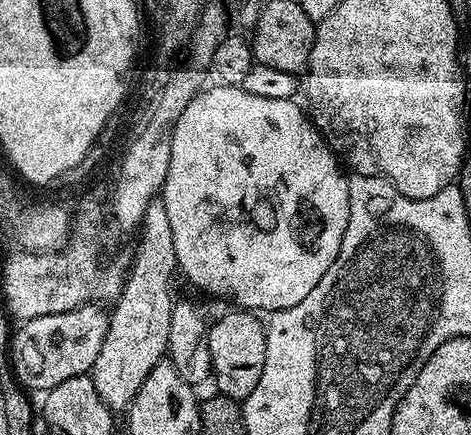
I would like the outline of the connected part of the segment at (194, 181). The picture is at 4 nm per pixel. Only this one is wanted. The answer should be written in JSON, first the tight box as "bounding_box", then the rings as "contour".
{"bounding_box":[161,84,349,311],"contour":[[[216,84],[216,89],[204,88],[181,111],[173,126],[173,155],[169,155],[169,175],[165,175],[161,200],[169,214],[169,227],[173,227],[173,247],[175,263],[180,274],[183,273],[203,293],[211,297],[224,297],[232,301],[232,306],[243,311],[274,311],[297,307],[317,283],[333,267],[341,251],[341,239],[349,223],[349,177],[335,152],[315,127],[315,122],[305,112],[302,104],[295,99],[265,99],[262,95],[249,95],[238,85]]]}

